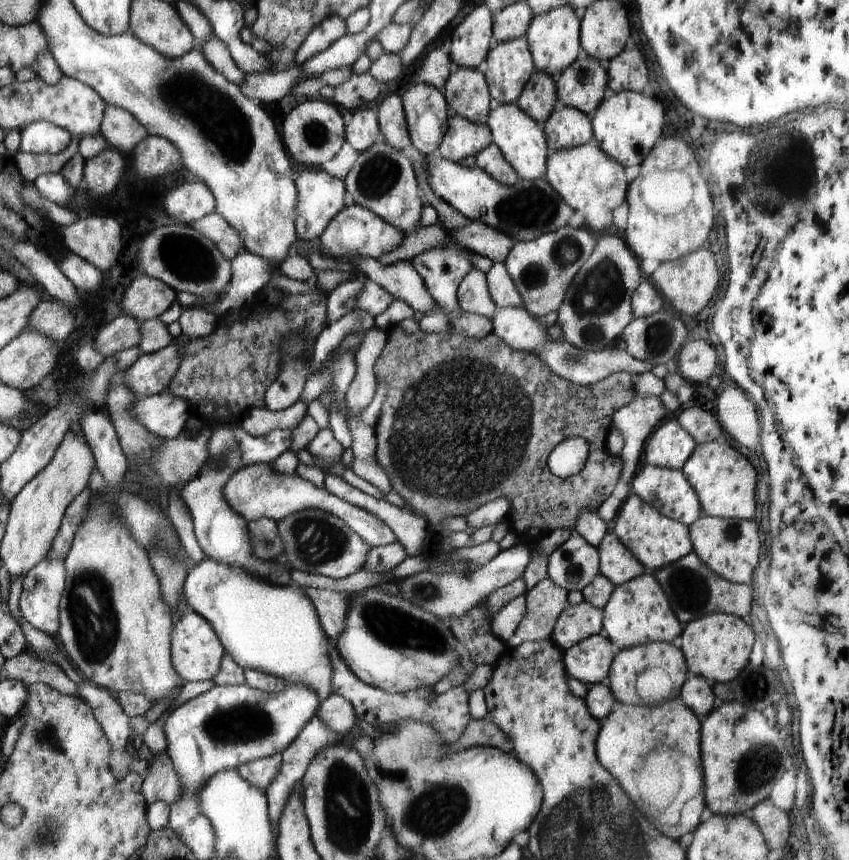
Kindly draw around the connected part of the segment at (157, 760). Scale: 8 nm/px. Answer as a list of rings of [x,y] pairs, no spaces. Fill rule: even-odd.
[[[168,752],[154,756],[144,780],[144,796],[147,805],[164,802],[170,808],[182,794],[184,780],[180,782],[178,774],[174,772]]]

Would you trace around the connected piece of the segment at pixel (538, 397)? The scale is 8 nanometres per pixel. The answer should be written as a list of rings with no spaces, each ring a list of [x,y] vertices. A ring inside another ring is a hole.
[[[398,326],[390,328],[387,333],[388,340],[386,341],[386,346],[384,346],[383,354],[376,360],[374,366],[375,372],[378,374],[378,380],[382,378],[382,382],[386,382],[386,386],[388,386],[386,400],[382,404],[380,416],[374,426],[377,440],[375,460],[386,470],[386,476],[390,478],[393,490],[401,498],[404,498],[407,506],[414,513],[418,513],[427,519],[431,533],[441,536],[452,534],[444,526],[444,520],[446,518],[465,517],[478,507],[504,496],[510,502],[510,506],[512,506],[507,520],[510,522],[513,530],[520,534],[520,542],[530,547],[533,543],[539,543],[539,540],[542,540],[548,534],[552,534],[552,531],[556,529],[569,530],[573,533],[574,526],[576,526],[576,522],[580,518],[580,512],[582,510],[590,510],[590,512],[597,511],[598,506],[612,494],[614,487],[621,478],[622,457],[613,455],[609,451],[607,447],[607,436],[610,432],[610,426],[613,423],[614,413],[636,396],[631,374],[628,374],[626,371],[615,372],[596,384],[585,384],[583,387],[582,384],[571,383],[570,380],[563,379],[557,374],[554,374],[538,356],[534,356],[530,352],[512,350],[504,340],[500,340],[500,337],[494,331],[490,332],[482,340],[468,338],[468,336],[458,334],[458,332],[424,334],[424,332],[419,330],[412,334],[406,334]],[[572,436],[580,436],[580,438],[586,440],[586,444],[589,446],[588,462],[586,462],[584,468],[578,474],[562,478],[552,474],[552,471],[548,470],[548,457],[557,444],[560,444],[566,438],[572,438]]]

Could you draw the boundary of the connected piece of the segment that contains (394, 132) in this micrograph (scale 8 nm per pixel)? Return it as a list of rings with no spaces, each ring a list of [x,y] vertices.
[[[388,96],[380,104],[377,119],[386,142],[392,148],[401,151],[411,143],[400,96]]]

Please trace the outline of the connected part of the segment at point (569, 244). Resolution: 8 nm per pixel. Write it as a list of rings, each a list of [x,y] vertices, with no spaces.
[[[570,225],[542,234],[531,241],[516,242],[504,263],[522,298],[524,308],[536,317],[556,312],[562,304],[569,284],[592,254],[596,242],[596,238],[586,226],[575,228]]]

